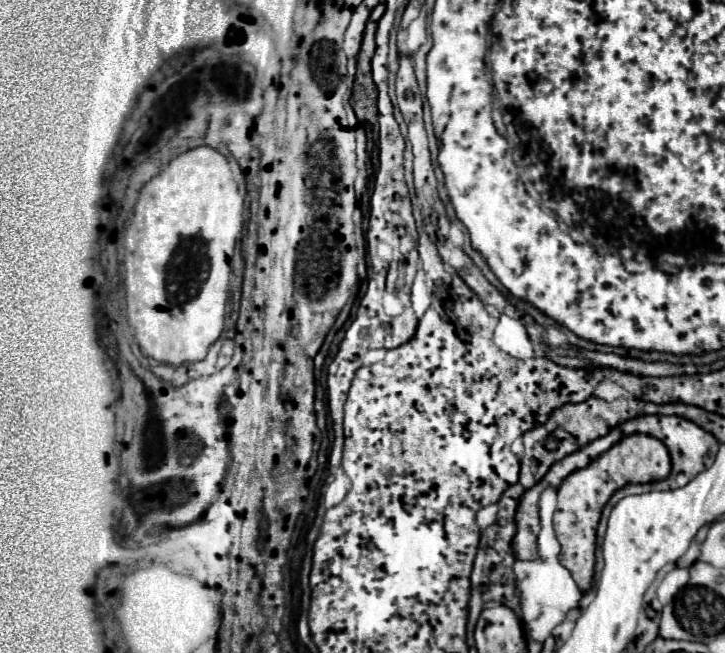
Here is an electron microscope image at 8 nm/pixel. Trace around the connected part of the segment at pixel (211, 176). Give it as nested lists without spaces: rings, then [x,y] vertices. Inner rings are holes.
[[[201,145],[195,149],[189,149],[181,155],[177,155],[175,159],[169,161],[169,165],[155,175],[139,193],[139,201],[135,205],[135,213],[131,219],[131,225],[125,233],[125,257],[123,257],[123,265],[125,265],[125,299],[127,299],[127,319],[129,325],[133,329],[133,335],[141,347],[141,353],[159,361],[159,363],[167,363],[167,365],[183,365],[189,361],[201,361],[207,355],[209,345],[213,345],[221,331],[223,331],[223,323],[225,323],[225,305],[227,305],[227,293],[229,293],[229,275],[231,275],[231,267],[229,267],[229,259],[233,255],[233,247],[235,241],[239,237],[239,233],[243,231],[243,197],[237,191],[237,181],[233,179],[231,167],[227,163],[227,159],[213,147]]]

